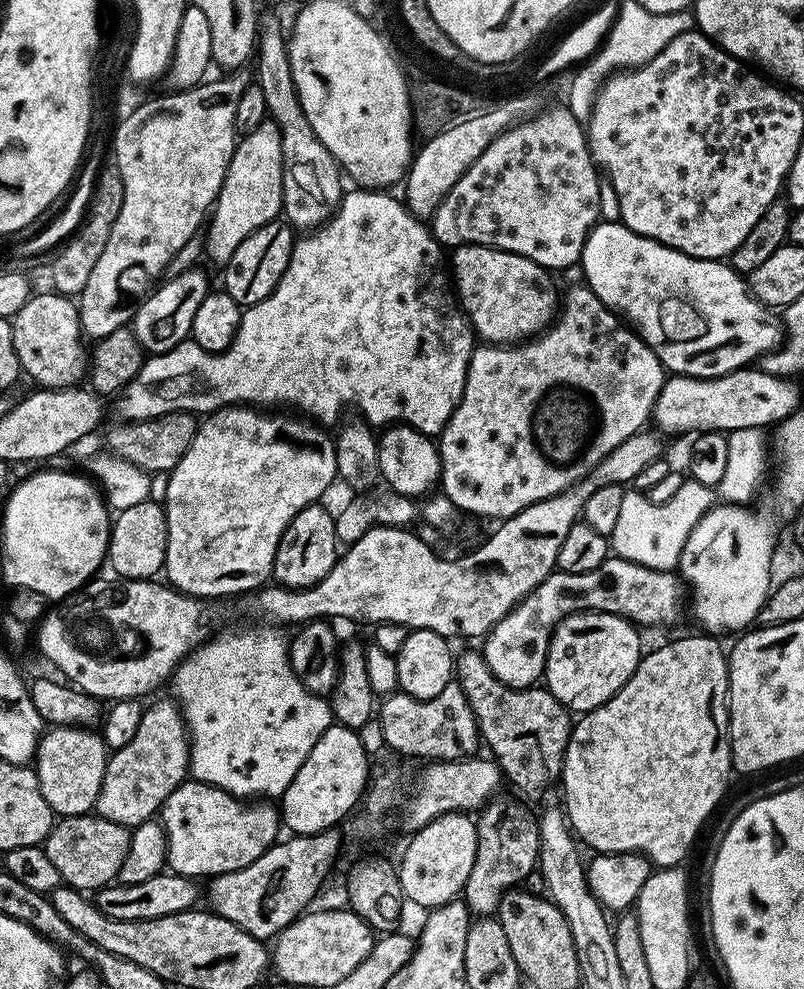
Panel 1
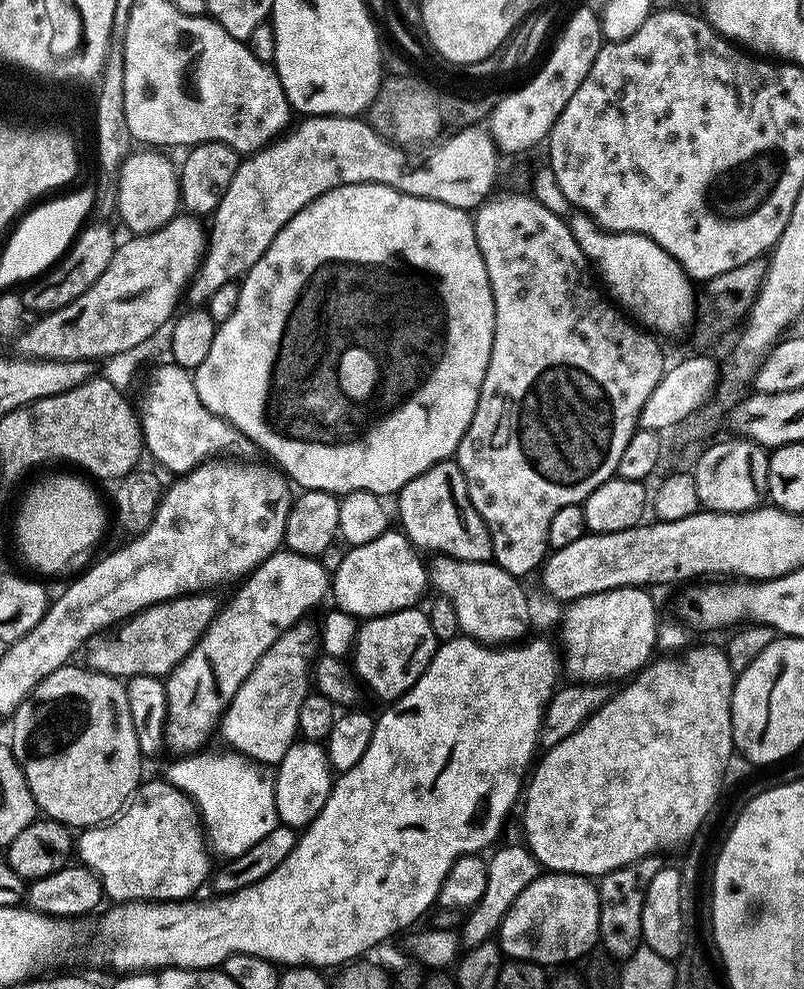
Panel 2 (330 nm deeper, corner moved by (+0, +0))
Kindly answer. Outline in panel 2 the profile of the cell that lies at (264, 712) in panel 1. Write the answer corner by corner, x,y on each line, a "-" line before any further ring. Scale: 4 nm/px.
232,750
226,751
213,756
192,754
179,759
182,761
169,770
166,780
192,797
211,847
217,853
220,851
224,858
231,858
262,842
262,838
278,826
278,817
273,777
269,773
267,776
264,773
267,771
255,760

